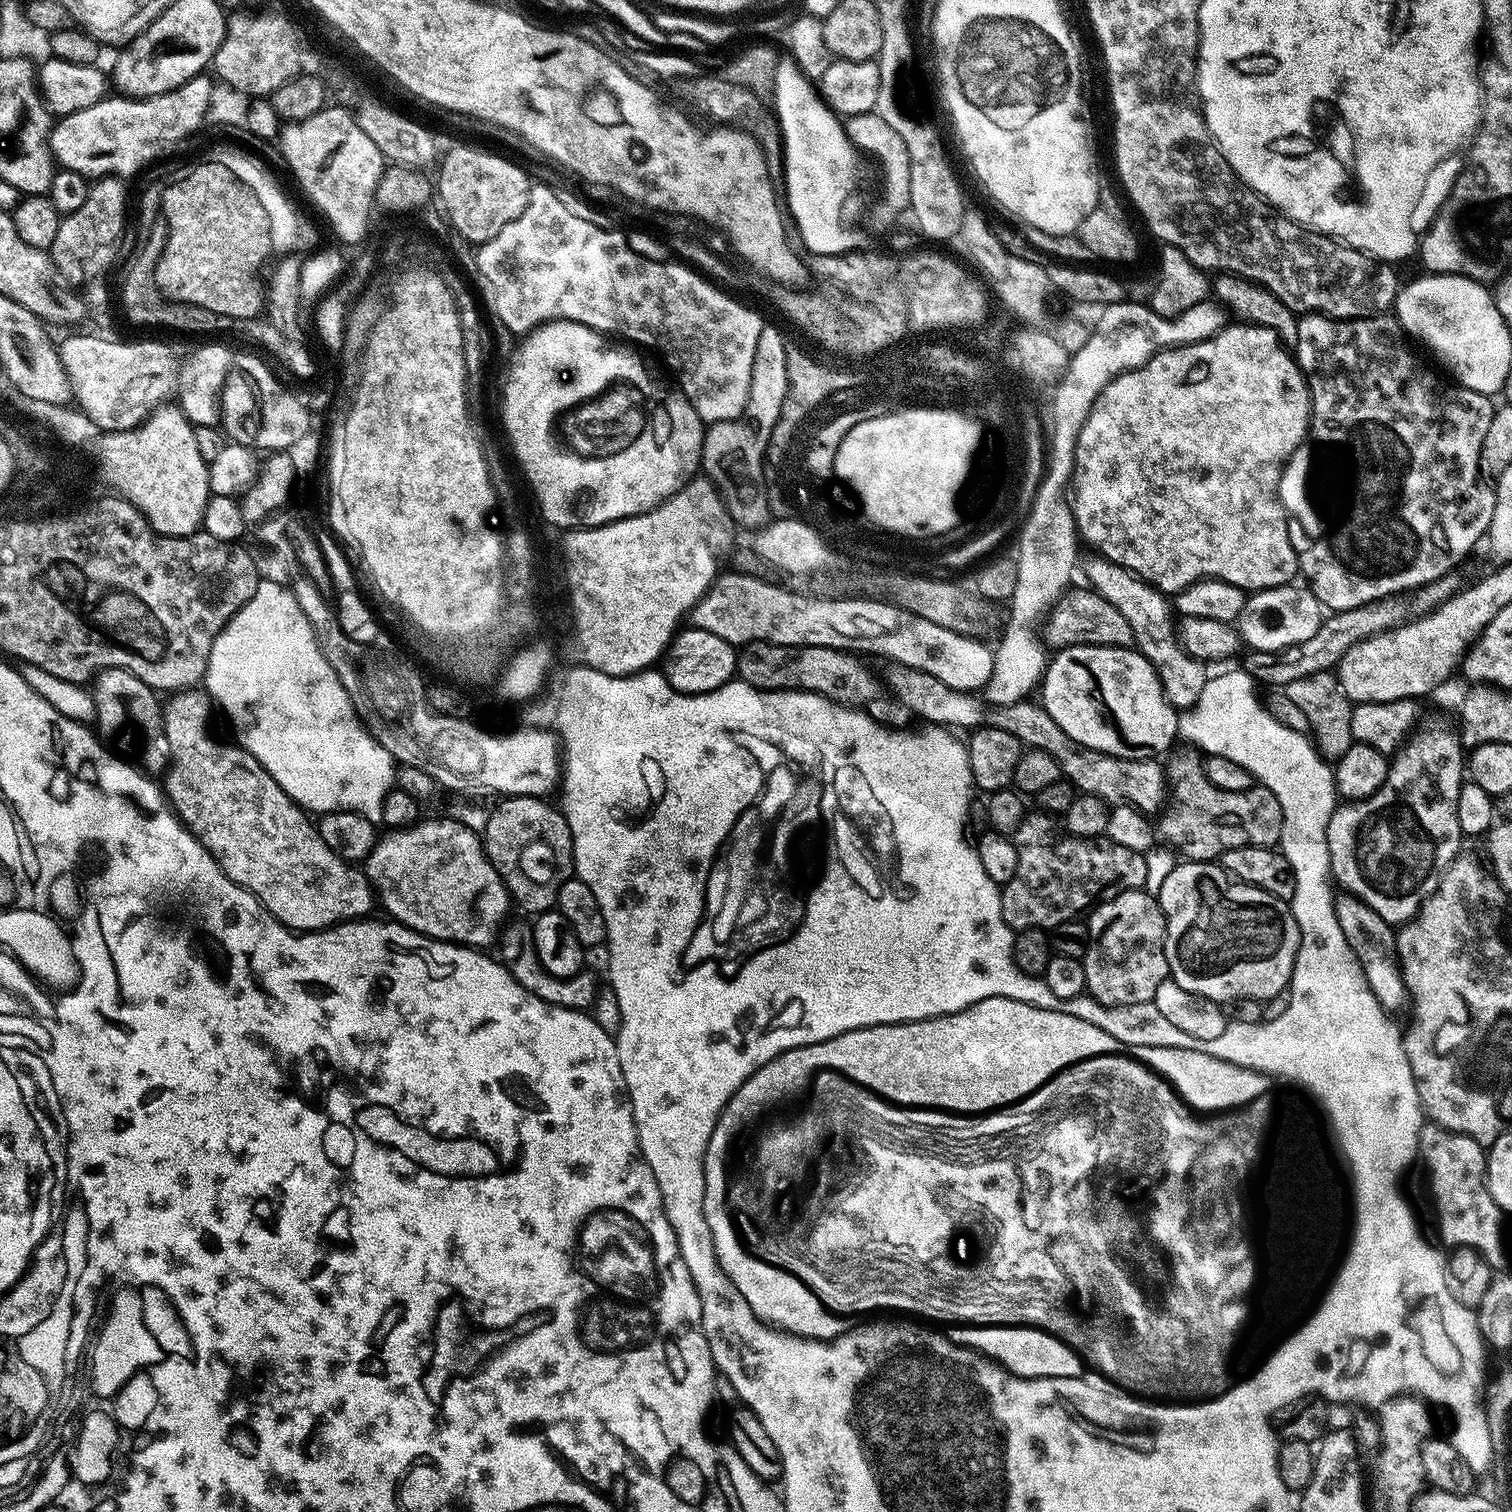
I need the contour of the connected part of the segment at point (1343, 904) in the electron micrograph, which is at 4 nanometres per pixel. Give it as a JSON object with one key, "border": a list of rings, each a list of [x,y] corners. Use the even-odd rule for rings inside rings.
{"border":[[[1340,894],[1336,896],[1336,913],[1338,926],[1342,926],[1342,934],[1346,934],[1346,942],[1354,950],[1358,962],[1362,966],[1362,974],[1368,983],[1368,989],[1374,994],[1381,1007],[1385,1010],[1405,1007],[1409,999],[1408,988],[1400,973],[1400,966],[1396,954],[1396,932],[1393,925],[1382,919],[1374,909],[1366,906],[1356,896]]]}

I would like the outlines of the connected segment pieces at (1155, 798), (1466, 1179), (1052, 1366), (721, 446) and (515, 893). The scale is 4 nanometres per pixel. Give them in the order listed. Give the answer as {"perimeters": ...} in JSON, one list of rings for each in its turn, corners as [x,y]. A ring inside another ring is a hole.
{"perimeters":[[[[1032,702],[995,707],[992,710],[991,727],[1001,728],[1014,734],[1014,738],[1018,738],[1021,745],[1029,749],[1050,754],[1050,758],[1058,762],[1063,779],[1077,793],[1096,796],[1109,806],[1129,804],[1132,808],[1145,814],[1153,814],[1152,812],[1156,811],[1159,813],[1165,807],[1170,796],[1170,781],[1166,775],[1165,765],[1163,763],[1160,765],[1159,759],[1118,758],[1094,750],[1090,746],[1082,746],[1074,742],[1074,738],[1070,738],[1070,734],[1066,734],[1062,726],[1058,726],[1058,722],[1054,722],[1054,718],[1050,718],[1048,711],[1039,703],[1028,703]]],[[[1425,1123],[1420,1130],[1418,1160],[1428,1171],[1428,1184],[1432,1187],[1432,1204],[1436,1207],[1436,1228],[1453,1249],[1472,1248],[1496,1266],[1504,1252],[1504,1232],[1500,1229],[1502,1213],[1490,1198],[1484,1181],[1485,1145],[1466,1134],[1452,1132],[1441,1124]]],[[[964,1326],[959,1343],[969,1350],[977,1348],[981,1357],[995,1362],[1014,1376],[1034,1378],[1074,1378],[1085,1375],[1086,1364],[1080,1353],[1064,1340],[1035,1326]]],[[[776,410],[772,412],[772,416],[764,416],[766,420],[746,420],[740,417],[739,420],[710,424],[704,433],[704,445],[700,455],[703,475],[719,490],[726,510],[741,529],[756,530],[770,520],[770,499],[763,486],[763,472],[759,464],[760,453],[764,449],[764,441],[768,438],[774,414]]],[[[505,796],[495,801],[496,809],[488,816],[482,831],[484,853],[498,870],[502,882],[508,887],[508,895],[524,912],[539,914],[551,912],[556,908],[558,890],[562,882],[573,879],[572,835],[563,811],[559,807],[551,808],[545,799],[536,796]]]]}

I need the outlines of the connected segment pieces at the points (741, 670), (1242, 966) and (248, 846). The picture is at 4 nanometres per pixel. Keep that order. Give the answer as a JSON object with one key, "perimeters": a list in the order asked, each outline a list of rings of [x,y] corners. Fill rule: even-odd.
{"perimeters":[[[[751,640],[739,649],[736,676],[767,692],[817,692],[845,706],[868,706],[880,692],[880,680],[859,655],[826,646],[782,646]]],[[[1189,860],[1170,870],[1158,894],[1166,918],[1166,962],[1168,975],[1182,990],[1210,998],[1221,1006],[1250,999],[1261,1002],[1274,998],[1292,983],[1292,971],[1300,945],[1298,922],[1294,922],[1291,903],[1258,886],[1233,880],[1219,863]]],[[[181,690],[175,693],[169,700],[172,701],[170,701],[169,704],[167,701],[166,707],[164,708],[164,729],[166,730],[166,738],[170,738],[172,763],[166,773],[166,779],[168,779],[168,788],[166,784],[166,799],[168,803],[172,805],[176,815],[179,816],[182,823],[184,823],[185,828],[188,828],[194,833],[198,843],[220,864],[221,870],[223,870],[235,884],[242,886],[250,894],[254,894],[256,901],[258,901],[279,924],[285,924],[286,927],[291,928],[293,932],[318,932],[322,928],[332,928],[336,924],[347,924],[349,920],[363,920],[371,917],[373,915],[372,907],[377,907],[378,904],[378,896],[372,887],[371,880],[364,875],[363,871],[361,871],[355,863],[341,858],[335,853],[333,848],[322,840],[322,834],[319,833],[313,817],[289,798],[286,790],[282,790],[282,786],[278,786],[278,782],[274,782],[272,775],[269,774],[254,757],[244,751],[244,749],[235,742],[223,744],[222,741],[215,740],[215,738],[212,737],[212,732],[208,729],[208,719],[211,718],[212,712],[214,713],[213,701],[200,690]]]]}

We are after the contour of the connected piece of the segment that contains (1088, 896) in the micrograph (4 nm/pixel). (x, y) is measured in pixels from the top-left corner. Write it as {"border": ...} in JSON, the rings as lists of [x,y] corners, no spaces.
{"border":[[[1025,815],[1020,829],[1010,837],[1016,845],[1018,870],[1000,893],[1000,913],[1009,928],[1016,932],[1027,928],[1051,930],[1062,922],[1077,919],[1103,899],[1114,898],[1130,888],[1144,888],[1144,853],[1126,850],[1107,838],[1079,840],[1062,835],[1061,829],[1052,825],[1053,817],[1035,815]]]}

